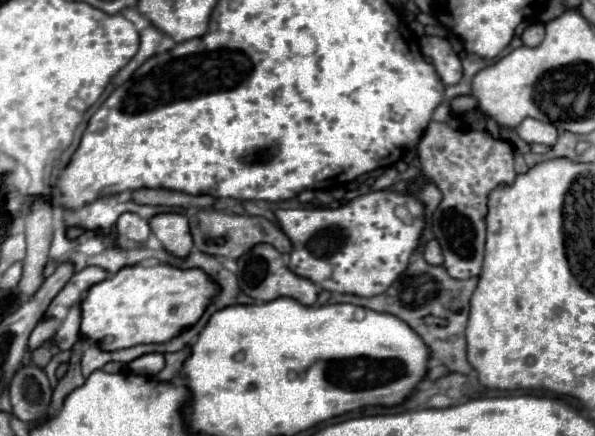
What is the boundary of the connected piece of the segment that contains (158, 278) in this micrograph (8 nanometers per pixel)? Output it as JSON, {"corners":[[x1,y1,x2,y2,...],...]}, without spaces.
{"corners":[[168,264,158,266,126,266,116,272,112,278,94,284,86,296,80,300,80,338,88,338,90,342,98,344,102,350,122,350,142,342,168,342,170,338,178,336,184,328,192,326,200,320,206,306,218,292,218,286,202,272,202,270,178,270]]}

